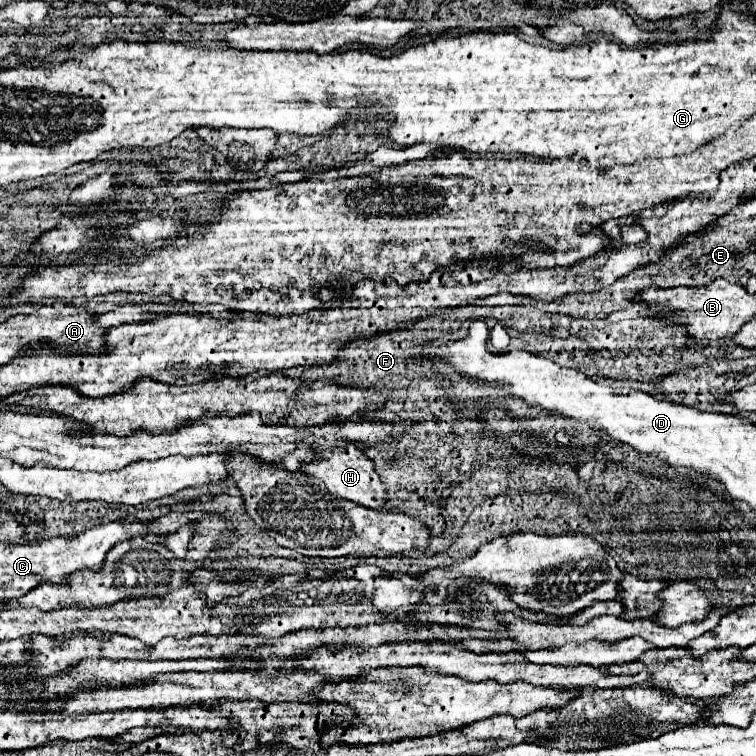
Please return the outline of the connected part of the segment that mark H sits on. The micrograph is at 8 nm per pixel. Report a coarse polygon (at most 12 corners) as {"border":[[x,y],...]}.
{"border":[[339,446],[305,472],[327,490],[385,510],[387,490],[373,462]]}

